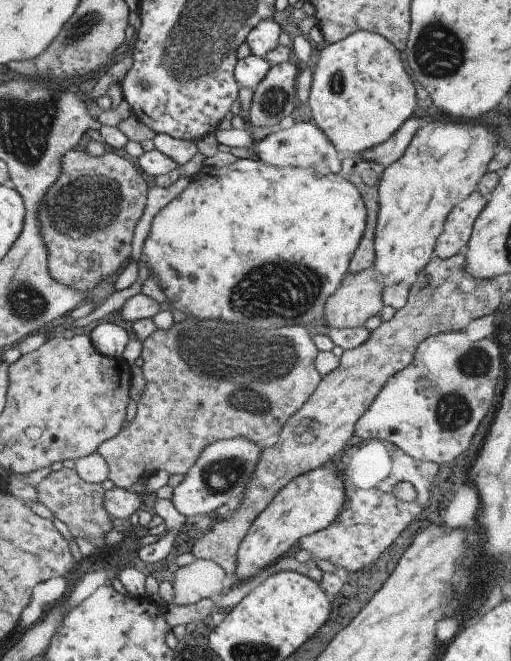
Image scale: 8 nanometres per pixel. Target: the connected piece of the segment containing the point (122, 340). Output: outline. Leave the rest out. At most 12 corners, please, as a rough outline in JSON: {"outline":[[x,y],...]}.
{"outline":[[115,322],[91,332],[95,350],[121,358],[131,342],[129,332]]}

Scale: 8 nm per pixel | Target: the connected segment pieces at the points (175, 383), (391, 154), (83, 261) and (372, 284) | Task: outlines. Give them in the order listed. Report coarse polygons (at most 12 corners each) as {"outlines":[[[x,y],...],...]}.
{"outlines":[[[195,316],[143,342],[117,488],[219,440],[275,448],[321,384],[307,326]],[[411,116],[391,140],[379,148],[363,152],[369,162],[383,168],[403,156],[411,138],[423,128],[419,118]],[[71,152],[43,210],[51,276],[93,292],[131,260],[149,184]],[[375,268],[349,274],[327,300],[333,330],[363,328],[383,306]]]}

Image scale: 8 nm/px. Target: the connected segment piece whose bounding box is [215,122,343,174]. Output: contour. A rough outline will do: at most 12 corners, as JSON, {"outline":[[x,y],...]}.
{"outline":[[311,122],[259,140],[219,130],[219,144],[251,150],[271,166],[343,172],[343,156]]}

